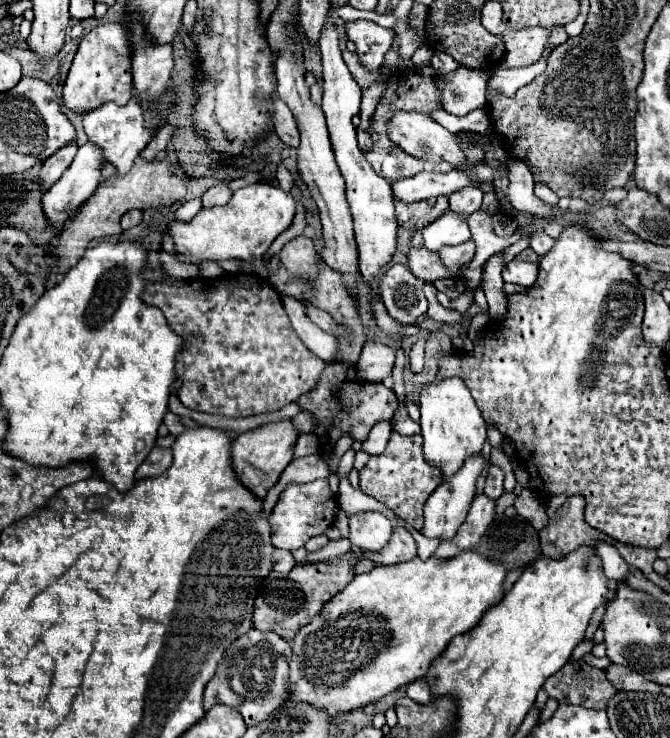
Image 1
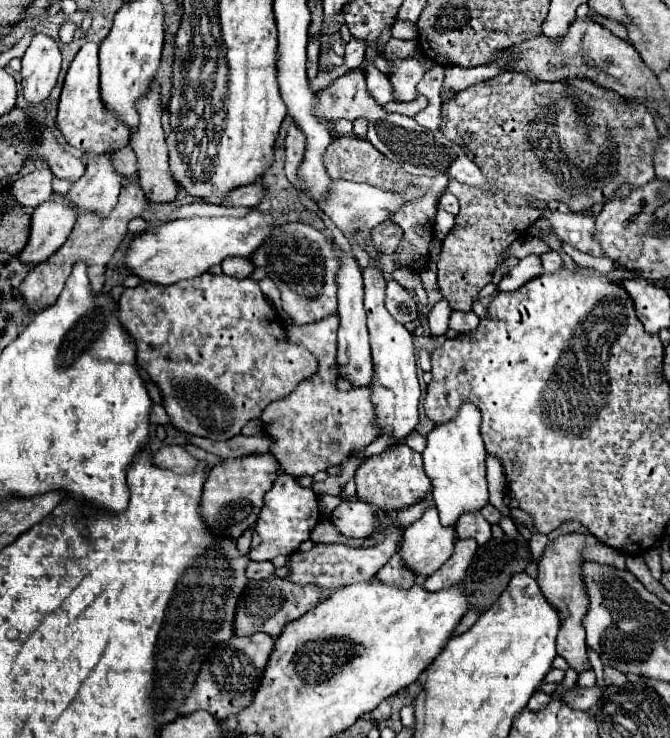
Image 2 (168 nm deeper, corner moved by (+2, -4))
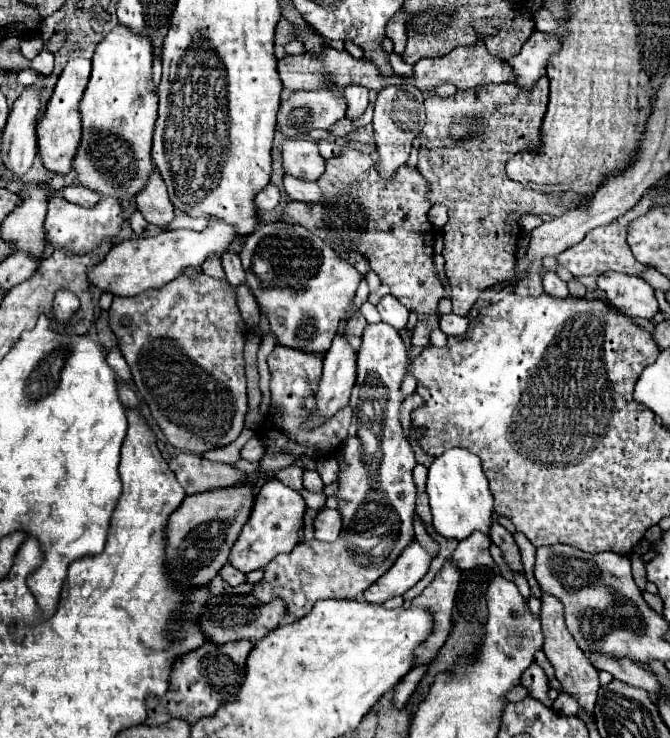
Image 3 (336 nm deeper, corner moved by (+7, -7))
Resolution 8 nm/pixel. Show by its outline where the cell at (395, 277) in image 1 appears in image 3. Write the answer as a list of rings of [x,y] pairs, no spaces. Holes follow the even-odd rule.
[[[386,295],[384,299],[380,299],[378,311],[382,315],[382,321],[390,323],[390,327],[394,327],[396,331],[402,331],[406,327],[408,309],[404,305],[400,305],[400,301],[394,299],[392,295]]]

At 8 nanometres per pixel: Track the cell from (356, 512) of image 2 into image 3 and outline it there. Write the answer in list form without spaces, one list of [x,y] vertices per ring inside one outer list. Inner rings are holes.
[[[320,509],[320,513],[314,519],[314,537],[318,541],[336,541],[336,537],[342,531],[342,519],[338,509]]]

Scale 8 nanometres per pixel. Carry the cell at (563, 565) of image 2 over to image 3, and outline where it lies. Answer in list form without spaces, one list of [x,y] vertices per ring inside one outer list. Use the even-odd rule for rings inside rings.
[[[544,593],[542,595],[542,615],[540,615],[540,621],[542,621],[542,635],[544,635],[544,653],[548,657],[548,661],[552,663],[554,667],[554,673],[556,673],[556,679],[560,681],[562,685],[562,691],[572,695],[580,709],[584,709],[590,717],[594,717],[594,705],[596,705],[596,693],[598,693],[598,671],[592,667],[592,663],[586,659],[586,655],[582,653],[582,649],[576,645],[574,637],[570,635],[570,631],[566,629],[566,623],[564,623],[564,609],[562,609],[562,603]]]

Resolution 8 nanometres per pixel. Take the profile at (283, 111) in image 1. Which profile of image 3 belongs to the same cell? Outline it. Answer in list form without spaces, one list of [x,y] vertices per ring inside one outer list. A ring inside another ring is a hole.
[[[288,139],[284,143],[284,171],[306,181],[316,181],[324,169],[326,159],[318,151],[318,143],[314,141],[298,141]]]

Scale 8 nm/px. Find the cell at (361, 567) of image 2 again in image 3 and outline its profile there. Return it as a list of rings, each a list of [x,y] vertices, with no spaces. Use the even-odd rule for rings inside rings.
[[[386,323],[366,325],[362,335],[362,349],[358,351],[358,379],[350,395],[350,407],[354,419],[344,443],[344,467],[338,473],[338,511],[342,515],[342,535],[334,543],[300,543],[296,551],[274,557],[264,569],[264,577],[254,585],[252,593],[258,603],[270,603],[282,599],[286,613],[294,619],[302,619],[312,611],[320,599],[358,599],[374,581],[378,581],[392,565],[394,559],[414,541],[414,507],[416,507],[416,483],[412,471],[416,467],[414,451],[402,435],[400,427],[400,381],[406,375],[408,353],[396,329]]]

